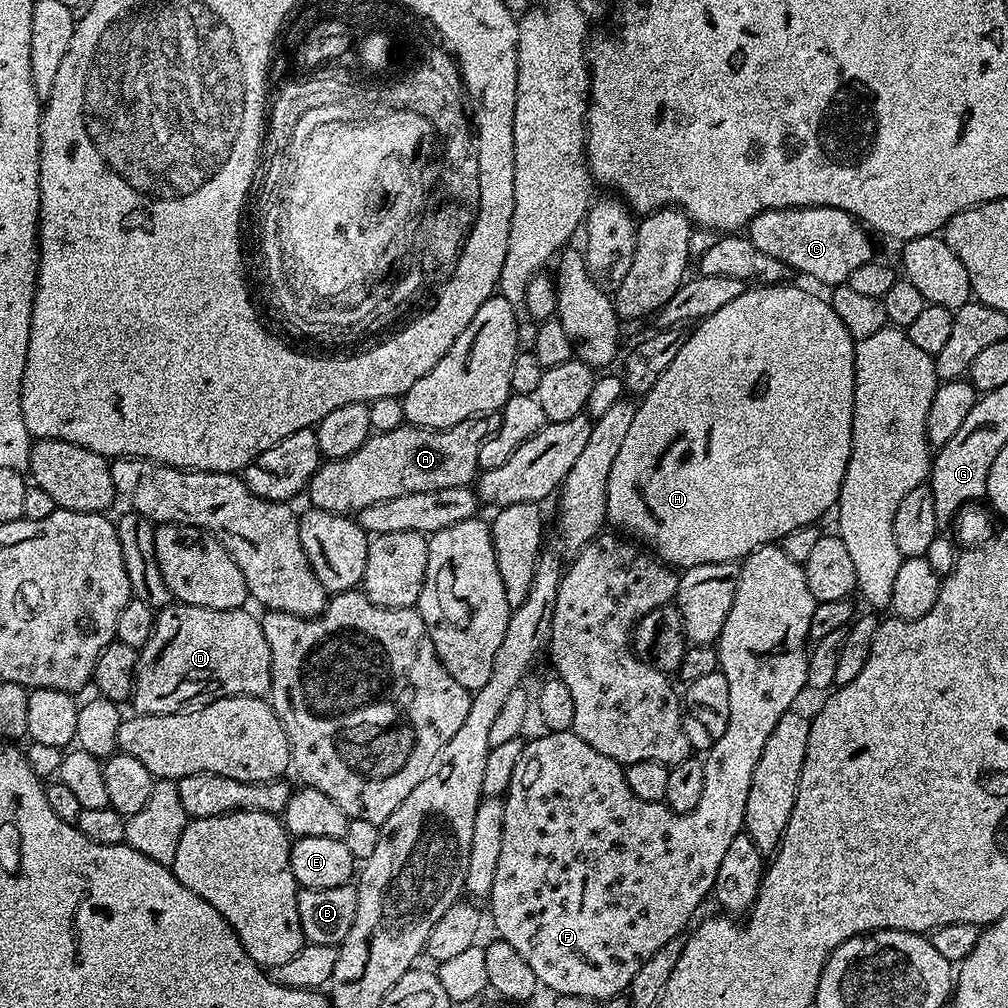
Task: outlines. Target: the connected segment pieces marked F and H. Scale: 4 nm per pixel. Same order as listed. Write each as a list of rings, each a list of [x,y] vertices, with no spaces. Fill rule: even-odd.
[[[569,730],[566,732],[549,732],[545,731],[544,736],[540,736],[537,740],[528,740],[522,750],[522,758],[518,758],[518,766],[514,770],[514,774],[510,774],[510,786],[508,791],[502,796],[504,801],[504,809],[506,810],[506,822],[502,830],[502,854],[498,857],[498,870],[494,870],[494,886],[492,887],[492,895],[490,897],[490,905],[492,904],[492,920],[496,923],[495,935],[501,940],[510,942],[510,946],[514,946],[514,950],[518,950],[518,954],[522,954],[522,958],[526,958],[526,966],[530,966],[530,970],[534,970],[537,981],[541,985],[544,984],[556,996],[585,996],[586,998],[594,998],[595,1000],[609,1000],[611,996],[618,996],[627,993],[632,986],[634,974],[638,974],[638,970],[642,970],[642,962],[646,962],[658,950],[662,950],[662,946],[666,946],[666,942],[677,939],[681,935],[680,931],[693,923],[692,915],[700,908],[700,903],[704,899],[709,899],[710,893],[715,889],[716,879],[718,878],[718,862],[722,862],[722,858],[726,854],[726,850],[730,847],[730,842],[734,842],[736,837],[726,830],[716,830],[718,822],[716,818],[716,808],[710,804],[703,804],[699,801],[698,806],[694,806],[694,810],[689,812],[672,812],[666,806],[661,807],[657,802],[646,802],[642,798],[638,798],[638,794],[634,794],[634,790],[630,790],[630,786],[626,786],[626,778],[624,777],[624,768],[618,762],[614,762],[610,758],[606,758],[606,754],[598,754],[598,750],[594,750],[594,746],[590,746],[586,742],[582,742],[582,738],[578,738],[576,733]]]
[[[792,282],[745,287],[744,292],[738,294],[738,298],[734,298],[734,302],[726,302],[726,306],[722,306],[722,310],[714,310],[714,314],[710,314],[705,320],[699,321],[699,323],[689,331],[686,342],[682,346],[682,350],[678,350],[678,355],[674,358],[674,362],[670,362],[670,366],[666,366],[666,371],[663,372],[662,378],[658,378],[658,382],[654,382],[654,386],[651,390],[643,393],[641,400],[644,401],[639,401],[639,403],[636,404],[634,422],[631,424],[630,430],[626,430],[626,438],[622,442],[622,450],[618,450],[618,454],[614,458],[614,466],[610,466],[610,478],[606,486],[606,506],[608,507],[607,523],[609,525],[613,524],[616,528],[621,528],[621,530],[616,529],[621,533],[629,532],[629,534],[624,533],[629,537],[637,536],[637,538],[632,537],[637,541],[645,540],[645,542],[649,544],[647,547],[651,549],[659,559],[677,570],[702,566],[706,562],[740,562],[743,561],[744,557],[748,556],[754,550],[758,550],[764,544],[775,544],[779,542],[786,534],[790,534],[790,530],[798,530],[807,524],[816,524],[817,521],[819,521],[819,516],[824,516],[827,512],[829,515],[829,513],[835,509],[836,499],[840,497],[840,491],[842,490],[842,482],[846,478],[846,466],[850,462],[850,450],[852,449],[855,373],[856,346],[852,335],[846,330],[846,326],[842,326],[842,318],[838,318],[838,314],[834,314],[832,305],[827,299],[819,300],[814,293],[807,292],[804,288],[795,288]]]

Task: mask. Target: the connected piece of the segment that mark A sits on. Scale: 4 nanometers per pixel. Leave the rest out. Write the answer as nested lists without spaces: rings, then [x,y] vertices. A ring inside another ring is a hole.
[[[490,412],[487,416],[471,416],[449,428],[401,426],[389,432],[376,432],[354,454],[321,463],[320,469],[308,479],[307,503],[327,512],[359,514],[366,506],[374,506],[374,502],[386,502],[386,498],[398,498],[407,492],[471,485],[478,475],[478,450],[482,450],[482,442],[494,435],[499,425],[500,413]]]

